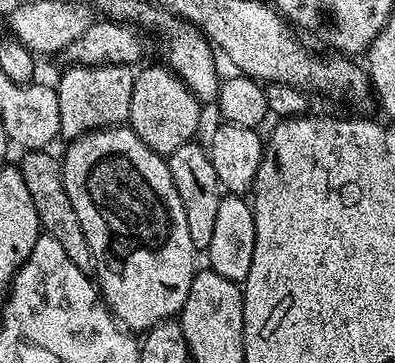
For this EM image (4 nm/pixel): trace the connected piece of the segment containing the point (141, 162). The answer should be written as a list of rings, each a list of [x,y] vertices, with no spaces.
[[[127,125],[92,131],[71,140],[67,146],[68,152],[62,155],[66,193],[70,193],[70,205],[78,213],[82,233],[94,257],[94,282],[112,316],[132,333],[149,331],[154,325],[179,316],[198,267],[198,252],[190,241],[186,209],[182,209],[182,197],[174,189],[167,158],[154,153]]]

